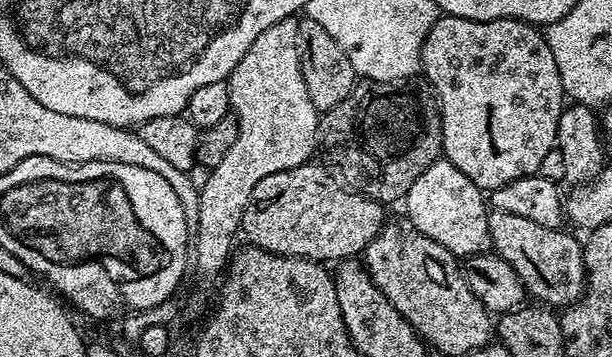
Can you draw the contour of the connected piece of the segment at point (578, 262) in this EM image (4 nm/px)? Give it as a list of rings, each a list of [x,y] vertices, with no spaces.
[[[496,210],[488,214],[487,220],[494,254],[513,265],[513,273],[523,282],[526,294],[535,298],[532,300],[551,309],[566,309],[582,297],[587,285],[583,243],[575,240],[567,229],[537,225],[525,217],[517,217],[517,213]]]

